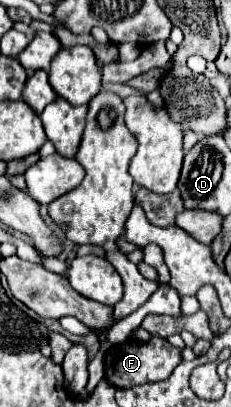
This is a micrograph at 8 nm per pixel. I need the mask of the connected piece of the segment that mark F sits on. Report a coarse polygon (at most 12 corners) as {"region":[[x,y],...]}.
{"region":[[166,339],[108,349],[104,375],[116,387],[168,379],[180,349]]}

